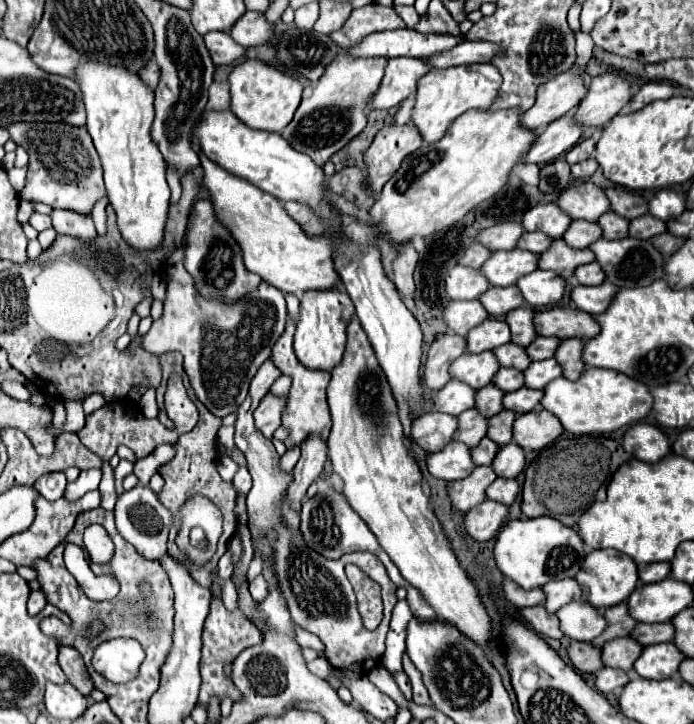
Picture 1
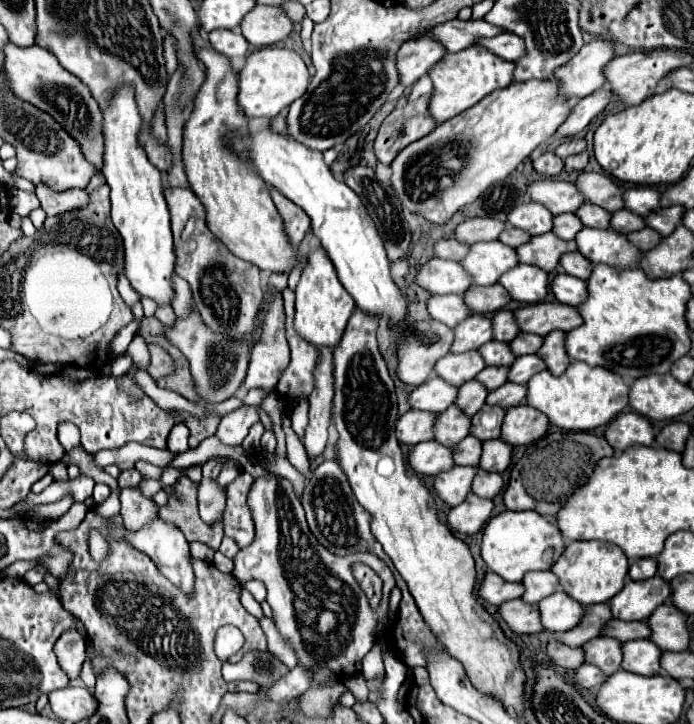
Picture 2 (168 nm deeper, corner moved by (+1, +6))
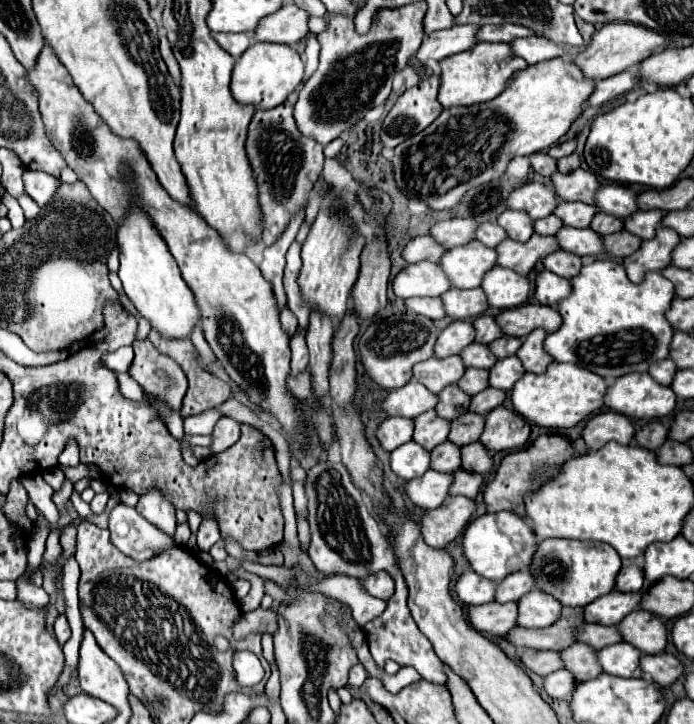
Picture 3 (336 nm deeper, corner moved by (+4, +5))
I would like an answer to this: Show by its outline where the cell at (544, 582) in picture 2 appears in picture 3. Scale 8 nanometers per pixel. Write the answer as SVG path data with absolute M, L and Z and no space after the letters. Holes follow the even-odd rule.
M524 570L524 572L514 572L514 574L508 574L500 584L498 584L498 590L496 590L496 600L498 602L518 602L524 594L528 594L530 590L536 590L538 584L536 584L536 578Z

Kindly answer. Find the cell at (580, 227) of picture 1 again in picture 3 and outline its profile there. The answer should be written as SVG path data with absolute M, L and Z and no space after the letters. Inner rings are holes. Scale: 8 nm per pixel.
M550 214L548 218L542 218L542 220L534 222L534 230L538 234L542 234L542 236L554 236L562 226L564 226L564 222L558 216L554 216L554 214Z

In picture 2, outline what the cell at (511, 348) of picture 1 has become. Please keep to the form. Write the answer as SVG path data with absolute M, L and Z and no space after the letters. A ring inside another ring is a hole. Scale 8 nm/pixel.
M489 341L489 343L481 345L479 351L481 351L485 365L505 365L505 367L509 367L515 361L515 355L509 351L507 343Z

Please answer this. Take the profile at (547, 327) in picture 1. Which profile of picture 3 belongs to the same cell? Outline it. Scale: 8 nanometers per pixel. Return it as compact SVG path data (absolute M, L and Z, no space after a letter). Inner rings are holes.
M524 304L518 308L504 310L502 314L496 316L496 322L506 336L524 338L536 328L544 328L546 332L558 330L558 326L562 326L562 316L558 314L558 310L550 306Z

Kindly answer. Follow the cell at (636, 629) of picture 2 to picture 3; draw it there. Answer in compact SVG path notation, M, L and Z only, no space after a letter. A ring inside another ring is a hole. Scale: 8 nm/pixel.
M586 624L578 630L578 642L586 642L596 650L622 642L622 634L616 626L602 626L602 624Z

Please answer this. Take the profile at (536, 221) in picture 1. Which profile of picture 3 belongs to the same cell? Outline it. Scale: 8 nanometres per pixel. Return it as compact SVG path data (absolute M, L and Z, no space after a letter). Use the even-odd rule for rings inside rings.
M504 210L498 218L498 224L502 224L508 236L518 242L526 242L534 234L534 220L522 210Z

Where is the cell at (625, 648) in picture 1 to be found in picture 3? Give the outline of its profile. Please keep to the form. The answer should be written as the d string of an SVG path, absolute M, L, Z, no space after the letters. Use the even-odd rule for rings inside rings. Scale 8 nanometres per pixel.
M576 642L574 646L568 646L566 650L560 652L562 654L562 660L564 660L564 666L574 672L576 680L578 682L584 682L584 680L592 680L596 676L600 676L604 670L596 658L598 650L588 646L588 644L582 644L582 642Z

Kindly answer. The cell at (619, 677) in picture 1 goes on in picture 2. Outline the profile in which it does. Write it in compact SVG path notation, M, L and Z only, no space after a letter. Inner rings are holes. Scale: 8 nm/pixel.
M583 663L579 669L575 669L575 685L579 689L593 689L599 687L607 677L601 673L601 669L597 669L595 665L587 665Z

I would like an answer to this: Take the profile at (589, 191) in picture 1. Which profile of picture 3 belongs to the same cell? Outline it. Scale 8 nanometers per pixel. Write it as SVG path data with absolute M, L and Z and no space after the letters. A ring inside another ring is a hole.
M528 182L520 188L516 188L508 196L508 208L512 210L526 210L534 220L546 218L554 212L560 198L554 192L552 186L540 184L540 182Z

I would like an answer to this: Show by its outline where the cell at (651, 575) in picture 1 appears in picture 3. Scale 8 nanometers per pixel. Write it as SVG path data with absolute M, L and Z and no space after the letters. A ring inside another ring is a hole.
M624 566L616 578L616 588L620 592L638 592L642 590L644 584L644 574L640 566Z

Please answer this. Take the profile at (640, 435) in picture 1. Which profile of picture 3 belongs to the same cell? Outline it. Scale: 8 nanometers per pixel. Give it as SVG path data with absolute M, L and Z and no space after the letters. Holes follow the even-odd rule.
M604 412L604 414L596 414L586 424L582 438L588 450L600 450L610 440L616 440L620 444L630 444L634 440L634 434L636 430L626 416L618 412Z

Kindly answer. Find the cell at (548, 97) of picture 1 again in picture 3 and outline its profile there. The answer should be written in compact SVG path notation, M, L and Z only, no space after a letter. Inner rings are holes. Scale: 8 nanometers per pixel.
M612 22L612 24L606 24L602 30L598 30L592 36L590 44L580 54L576 54L574 62L584 72L586 78L604 80L604 78L610 78L610 76L614 76L618 72L624 72L624 70L636 66L652 50L664 48L666 42L668 42L666 36L660 36L660 34L656 34L652 30L646 30L646 28L640 28L636 24L620 24L620 22L614 24Z

